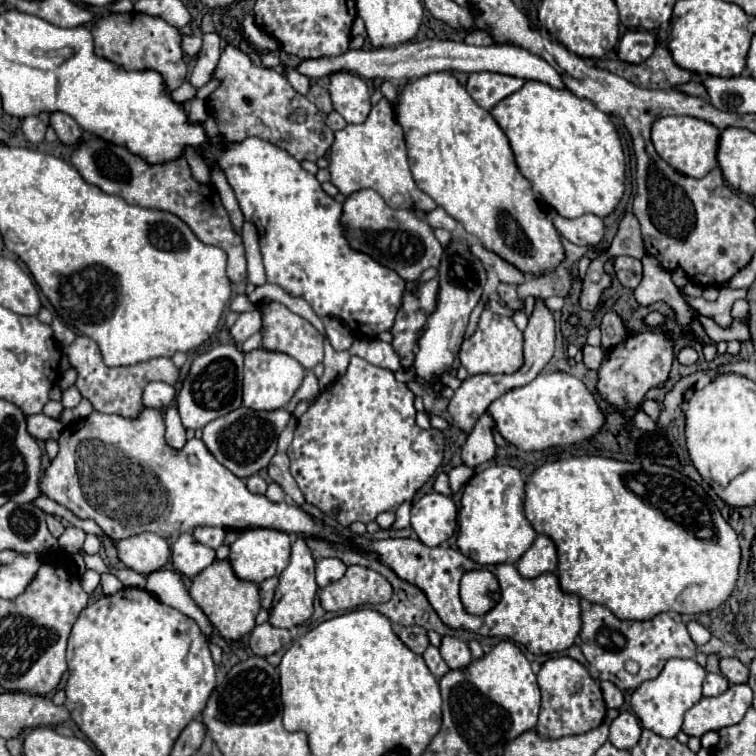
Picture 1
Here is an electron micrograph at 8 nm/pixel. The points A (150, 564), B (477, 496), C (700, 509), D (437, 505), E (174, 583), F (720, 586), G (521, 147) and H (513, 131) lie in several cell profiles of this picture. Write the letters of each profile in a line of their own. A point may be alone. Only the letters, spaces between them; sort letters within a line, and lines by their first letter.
A
B
C F
D
E
G H

